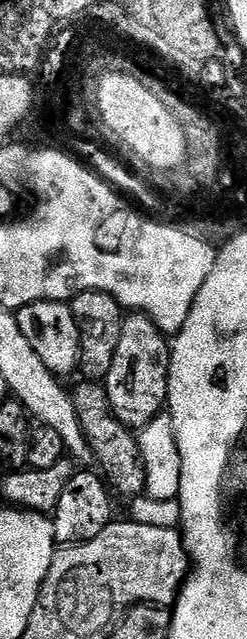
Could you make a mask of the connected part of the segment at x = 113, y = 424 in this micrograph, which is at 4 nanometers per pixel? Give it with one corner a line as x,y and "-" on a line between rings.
81,382
77,392
72,393
73,404
81,419
83,430
87,434
90,446
93,447
96,463
103,473
108,485
121,496
134,498
142,495
147,482
145,463
141,461
141,448
137,444
137,436
125,427
111,410
111,402
107,398
104,387
97,382

